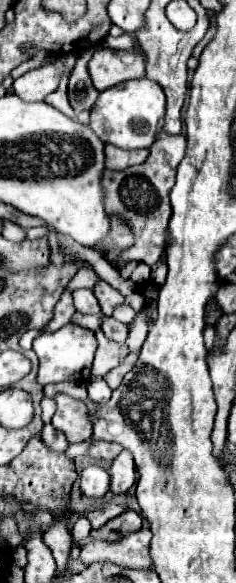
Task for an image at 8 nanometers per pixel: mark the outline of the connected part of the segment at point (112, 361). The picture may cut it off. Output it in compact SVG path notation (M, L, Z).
M96 331L95 337L98 339L98 349L96 349L96 359L92 367L92 377L104 377L108 371L120 364L120 357L129 353L128 347L104 337L102 331Z

